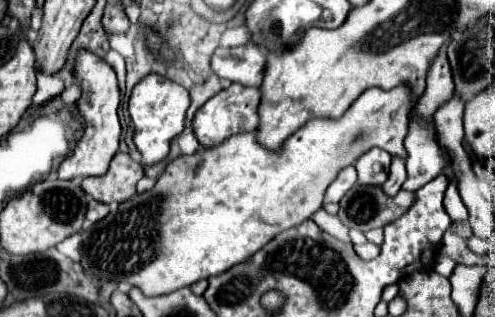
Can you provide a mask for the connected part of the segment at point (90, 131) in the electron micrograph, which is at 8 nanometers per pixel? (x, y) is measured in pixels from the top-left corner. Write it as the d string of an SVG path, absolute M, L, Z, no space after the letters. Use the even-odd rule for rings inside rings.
M78 49L76 51L76 61L74 61L74 77L80 81L82 95L78 99L78 111L84 119L84 133L76 141L76 147L72 155L68 155L60 167L58 167L58 177L60 179L74 179L74 177L94 177L102 175L108 169L110 159L118 151L118 141L120 141L120 121L118 121L118 105L120 105L120 89L118 89L118 79L114 69L98 55L94 55L88 49Z

